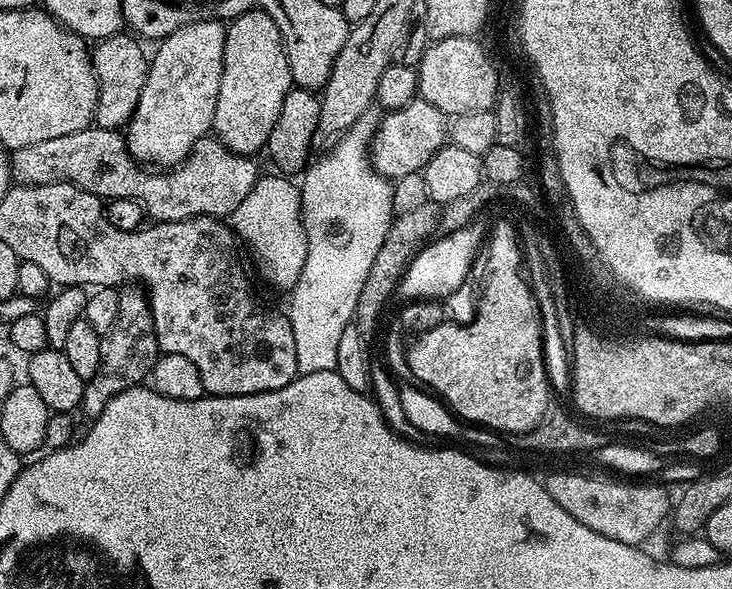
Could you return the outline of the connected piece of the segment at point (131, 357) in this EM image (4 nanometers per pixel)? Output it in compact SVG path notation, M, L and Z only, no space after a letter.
M130 286L121 293L115 326L101 337L100 345L102 360L99 362L98 374L85 383L80 407L81 413L84 412L92 420L106 408L112 398L126 389L141 385L149 377L160 355L152 307L149 306L147 293L141 287Z

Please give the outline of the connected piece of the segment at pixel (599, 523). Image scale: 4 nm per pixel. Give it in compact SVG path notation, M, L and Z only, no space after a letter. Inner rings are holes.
M556 472L549 480L543 481L544 489L566 510L574 514L582 526L590 526L614 542L643 545L647 536L656 532L656 527L670 516L670 496L664 488L650 482L626 482L630 484L611 484L608 480L595 480L592 476L579 476L576 472Z

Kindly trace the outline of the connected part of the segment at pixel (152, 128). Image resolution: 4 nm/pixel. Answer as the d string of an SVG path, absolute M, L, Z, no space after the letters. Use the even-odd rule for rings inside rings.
M203 20L174 30L150 56L146 86L126 125L128 150L141 165L171 170L183 164L192 147L213 131L214 106L222 86L226 28L219 20Z

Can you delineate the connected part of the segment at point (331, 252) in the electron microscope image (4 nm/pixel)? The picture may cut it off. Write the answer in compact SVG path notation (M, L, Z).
M376 110L362 114L362 118L358 118L358 122L350 126L350 130L346 130L341 140L321 155L324 156L321 160L313 159L307 165L302 176L304 184L302 180L299 185L308 249L306 266L302 266L298 282L290 289L292 297L288 300L286 315L294 330L294 351L298 353L300 374L331 372L335 369L342 330L353 323L362 286L366 286L366 274L370 274L370 266L374 266L374 258L378 258L378 250L382 250L382 242L386 242L386 234L394 219L393 181L376 172L370 155L370 145L381 119L381 113Z

